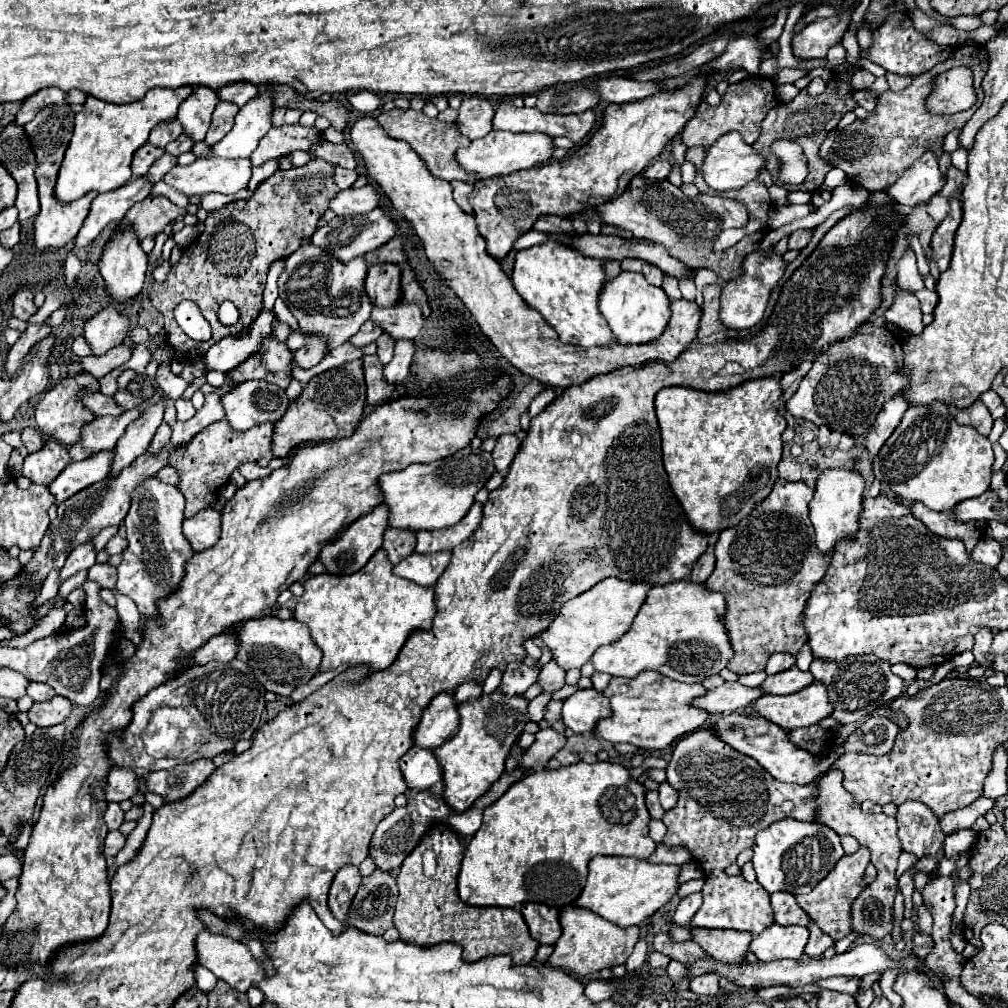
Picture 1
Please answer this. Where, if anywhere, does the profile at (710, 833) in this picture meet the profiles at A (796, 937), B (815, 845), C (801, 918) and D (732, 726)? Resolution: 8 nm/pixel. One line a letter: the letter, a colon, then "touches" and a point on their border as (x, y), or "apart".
A: touches (764, 929)
B: touches (779, 821)
C: touches (772, 908)
D: touches (758, 762)

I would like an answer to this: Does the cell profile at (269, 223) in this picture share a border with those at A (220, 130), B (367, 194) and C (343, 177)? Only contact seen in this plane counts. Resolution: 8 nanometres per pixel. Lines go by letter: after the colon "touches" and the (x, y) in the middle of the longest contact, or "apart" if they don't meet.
A: apart
B: touches (332, 198)
C: touches (334, 180)

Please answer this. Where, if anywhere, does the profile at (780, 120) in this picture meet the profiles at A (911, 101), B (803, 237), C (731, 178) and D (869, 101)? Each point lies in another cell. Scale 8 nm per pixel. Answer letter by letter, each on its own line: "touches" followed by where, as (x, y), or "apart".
A: touches (820, 146)
B: apart
C: touches (757, 151)
D: touches (854, 99)

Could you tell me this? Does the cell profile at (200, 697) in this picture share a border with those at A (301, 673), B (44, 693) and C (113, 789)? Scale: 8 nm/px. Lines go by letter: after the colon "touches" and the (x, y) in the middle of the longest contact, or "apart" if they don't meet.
A: touches (252, 672)
B: apart
C: touches (127, 768)

